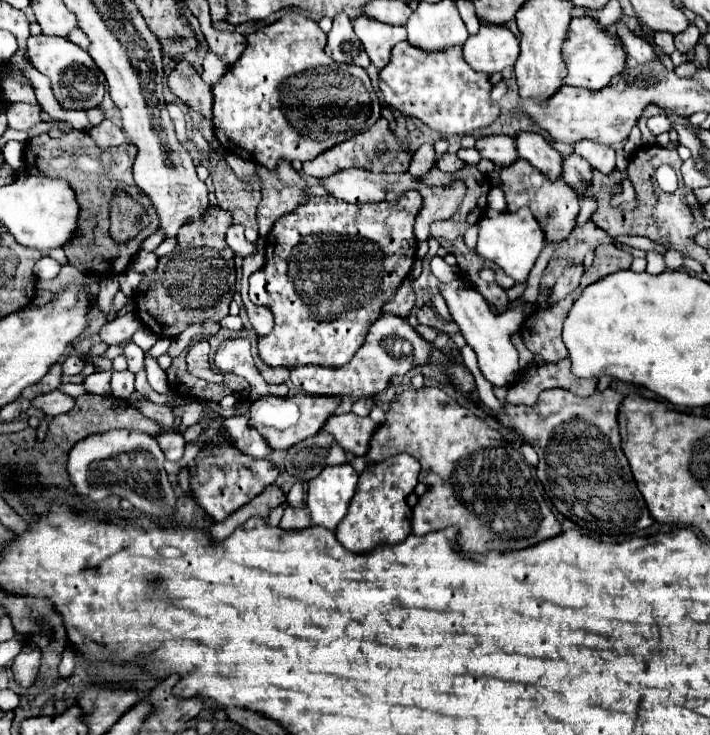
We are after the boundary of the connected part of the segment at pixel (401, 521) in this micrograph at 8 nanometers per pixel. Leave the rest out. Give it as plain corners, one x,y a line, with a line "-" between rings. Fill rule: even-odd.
401,453
401,455
395,455
387,461
381,461
381,463
369,463
367,469
359,475
359,483
357,483
357,491
351,499
351,505
349,505
349,511
347,515
341,519
341,523
337,525
337,541
353,551
353,553
369,553
381,545
395,545
395,543
401,543
405,541
405,537
409,535
409,529
411,529
411,507
407,505
407,497
413,493
415,485
417,485
417,475
419,475
419,463
415,457
407,455
407,453

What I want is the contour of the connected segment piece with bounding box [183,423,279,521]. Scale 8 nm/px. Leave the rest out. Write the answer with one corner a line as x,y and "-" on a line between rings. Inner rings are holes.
213,423
203,431
203,425
193,425
189,427
183,437
185,441
199,441
201,447
205,447
207,443
213,445
211,455
205,455
197,461
197,465
191,467
191,489
195,493
197,503
215,519
215,521
223,521
227,519
231,513
235,513
237,509
241,509
245,503
249,503
251,499
255,499
267,485
275,483
279,471
273,463
265,461
265,459
253,459
247,457
243,453
239,453
231,443
223,441
223,437
219,435
221,425

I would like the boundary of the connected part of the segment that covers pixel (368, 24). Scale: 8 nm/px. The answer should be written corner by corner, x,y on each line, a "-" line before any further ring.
357,17
353,21
353,29
355,29
359,41
363,43
371,63
377,69
383,69
389,63
391,47
395,43
407,39
405,27
377,23
375,19
367,19
367,17

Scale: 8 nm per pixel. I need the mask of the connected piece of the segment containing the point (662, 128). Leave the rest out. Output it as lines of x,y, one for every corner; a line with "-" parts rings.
665,115
649,117
649,119
647,119
647,127
649,127
649,131
651,131
653,135
659,135
659,133
665,133
665,131
671,129
671,125
669,125
669,121
667,121

